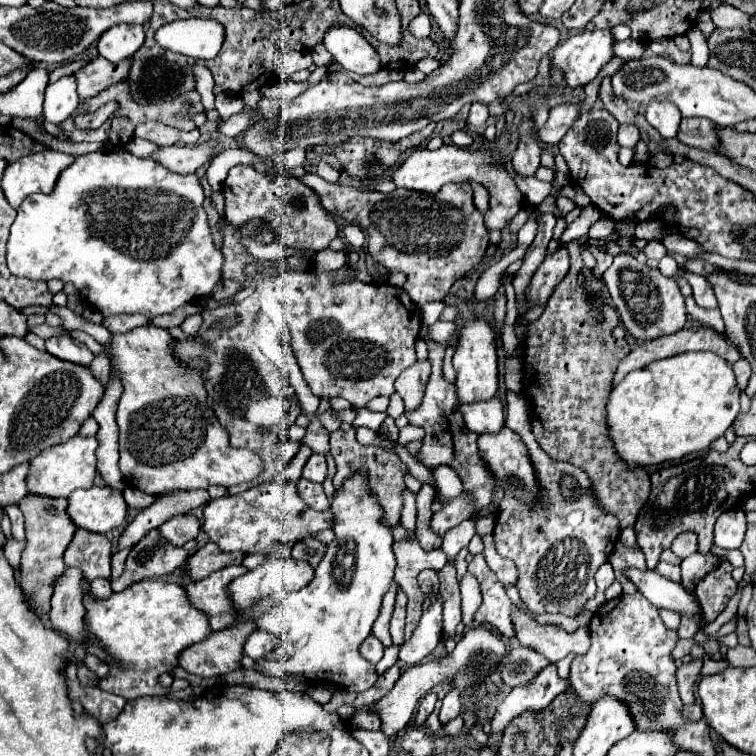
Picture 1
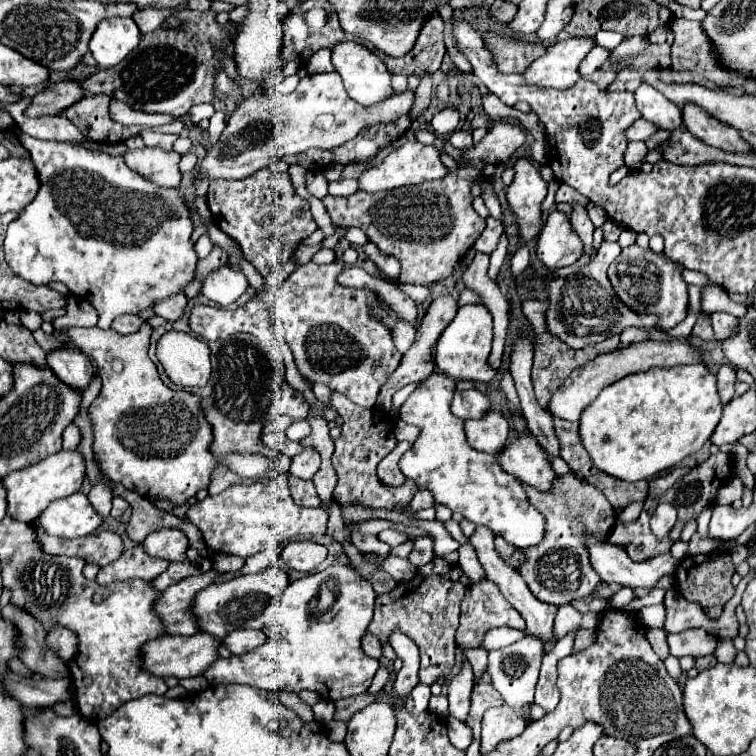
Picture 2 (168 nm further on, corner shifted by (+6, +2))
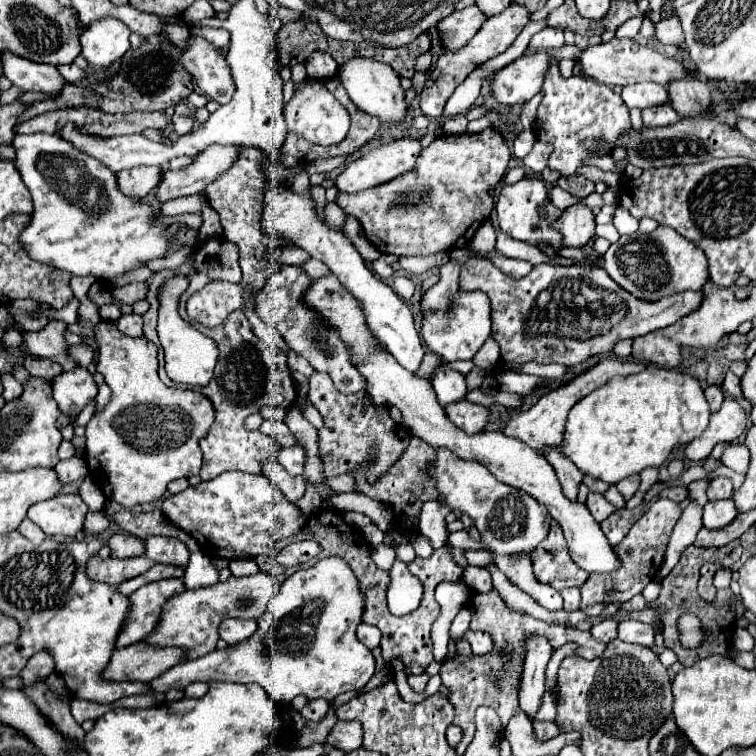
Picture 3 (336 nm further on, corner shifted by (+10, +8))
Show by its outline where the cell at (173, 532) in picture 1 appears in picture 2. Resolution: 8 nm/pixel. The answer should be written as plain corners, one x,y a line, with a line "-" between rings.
164,528
160,532
146,536
142,546
144,546
146,554
150,554
154,558
162,558
162,560
168,560
168,562
188,560
186,558
188,538
184,536
184,532
180,532
176,528

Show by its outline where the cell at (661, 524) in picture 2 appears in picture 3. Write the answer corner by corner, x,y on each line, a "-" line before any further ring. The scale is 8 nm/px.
658,498
648,512
644,512
636,524
632,526
630,534
626,536
626,540
622,540
622,544
618,544
614,548
614,552
618,552
618,558
622,560
622,568
618,568
618,572
608,572
608,574
590,574
586,584
580,588
582,598
580,598
580,610
584,612
586,608
598,604
598,602
626,602
632,596
640,594
646,584
656,576
656,572
662,566
664,560
664,550
670,538
670,532
676,524
676,520
680,518
682,510
678,508
676,502
668,500
668,498

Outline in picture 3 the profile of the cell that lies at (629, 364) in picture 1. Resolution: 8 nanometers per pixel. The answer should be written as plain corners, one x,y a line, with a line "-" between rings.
608,356
608,358
602,358
598,364
594,364
592,368
584,370
582,374
574,376
570,382
546,392
544,396
540,396
540,400
528,410
528,412
522,412
518,414
516,418
512,418
508,422
508,426
502,430
506,436
514,436
514,438
520,438
522,442
530,444
530,448
536,448
536,452
544,454
544,448
546,446
558,446
564,438
564,426
566,426
566,420
568,420
568,412
572,410
572,406
582,400
584,396
588,396
590,392
594,392
596,388
600,388
602,384
606,384
610,378
614,376
628,376
628,374
636,374
644,368
642,362
634,360
634,358
628,358
628,360
620,360
616,356

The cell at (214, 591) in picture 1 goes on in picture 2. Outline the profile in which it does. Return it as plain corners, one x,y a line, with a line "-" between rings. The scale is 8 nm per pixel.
214,570
206,574
196,574
180,580
178,584
168,586
160,592
160,600
156,602
156,614
164,626
164,634
168,636
192,636
198,632
194,616
190,616
190,604
194,596
204,590
218,574

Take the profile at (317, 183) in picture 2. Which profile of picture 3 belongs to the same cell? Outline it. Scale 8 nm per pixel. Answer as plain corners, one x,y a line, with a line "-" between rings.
326,202
326,206
324,206
324,220
326,220
326,224
330,228
340,230
342,224
344,224
344,218
346,218
346,214
342,212
342,208
338,208
334,202

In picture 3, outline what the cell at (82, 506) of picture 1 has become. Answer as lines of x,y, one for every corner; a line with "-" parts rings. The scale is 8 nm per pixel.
58,494
50,500
34,504
28,512
28,518
38,524
46,536
76,536
84,528
86,514
88,506
78,494

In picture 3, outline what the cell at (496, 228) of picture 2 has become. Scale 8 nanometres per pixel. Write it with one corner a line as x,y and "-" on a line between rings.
466,248
450,252
450,260
460,264
462,292
482,290
492,298
494,338
500,344
500,370
512,370
514,364
530,360
542,364
578,364
594,354
608,354
618,340
666,328
698,308
702,300
698,292
682,292
658,302
638,300
596,264
538,264
526,278
514,280
502,274
490,258
472,256

